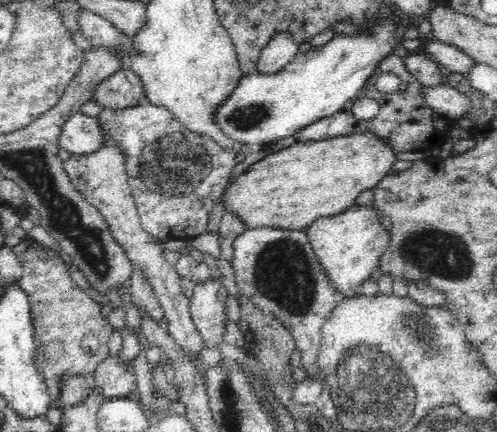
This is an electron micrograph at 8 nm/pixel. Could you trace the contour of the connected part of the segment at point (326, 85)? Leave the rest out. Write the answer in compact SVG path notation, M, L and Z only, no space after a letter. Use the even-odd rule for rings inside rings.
M382 18L352 36L336 34L322 47L311 47L304 53L299 52L282 72L267 73L266 75L254 72L243 77L229 98L218 107L217 123L221 125L221 129L226 135L230 136L232 140L241 141L242 144L264 146L272 141L276 142L278 139L292 136L305 126L340 111L344 104L352 100L366 86L379 68L378 64L392 55L396 46L398 46L396 22L390 18Z

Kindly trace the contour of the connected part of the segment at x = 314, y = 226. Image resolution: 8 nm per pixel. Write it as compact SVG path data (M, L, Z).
M354 204L340 214L315 220L304 231L328 283L335 289L336 296L340 292L344 299L359 295L360 286L371 279L372 273L379 268L379 256L382 256L391 239L391 235L379 224L379 212L374 204Z

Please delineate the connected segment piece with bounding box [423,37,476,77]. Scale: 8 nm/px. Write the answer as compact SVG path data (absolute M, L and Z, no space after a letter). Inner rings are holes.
M425 38L423 52L440 66L447 68L450 73L458 73L468 77L476 61L464 51L455 46L440 42L436 38Z

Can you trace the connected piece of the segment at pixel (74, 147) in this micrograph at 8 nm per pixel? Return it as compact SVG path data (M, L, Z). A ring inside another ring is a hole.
M78 111L62 124L58 144L71 154L89 155L103 146L103 135L97 117Z

